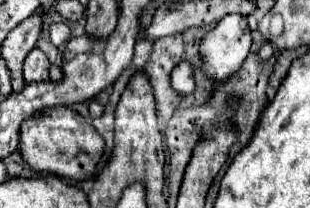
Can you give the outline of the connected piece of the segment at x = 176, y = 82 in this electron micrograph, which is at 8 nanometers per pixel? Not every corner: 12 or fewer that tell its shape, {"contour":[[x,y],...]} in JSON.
{"contour":[[189,60],[171,72],[171,88],[179,96],[195,92],[195,72]]}

